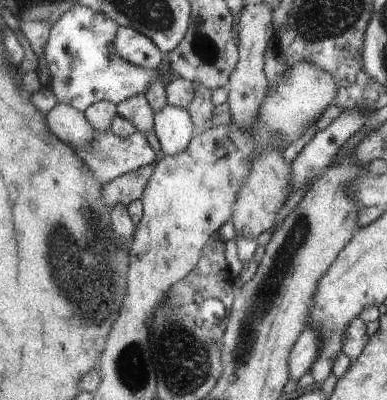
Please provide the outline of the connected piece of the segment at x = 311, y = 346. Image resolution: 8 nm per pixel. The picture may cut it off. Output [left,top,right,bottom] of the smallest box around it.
[287,325,320,380]

